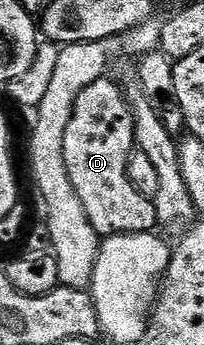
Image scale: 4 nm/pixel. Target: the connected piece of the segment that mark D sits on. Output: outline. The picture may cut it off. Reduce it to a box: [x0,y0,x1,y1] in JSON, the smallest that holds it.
[63,76,157,236]

